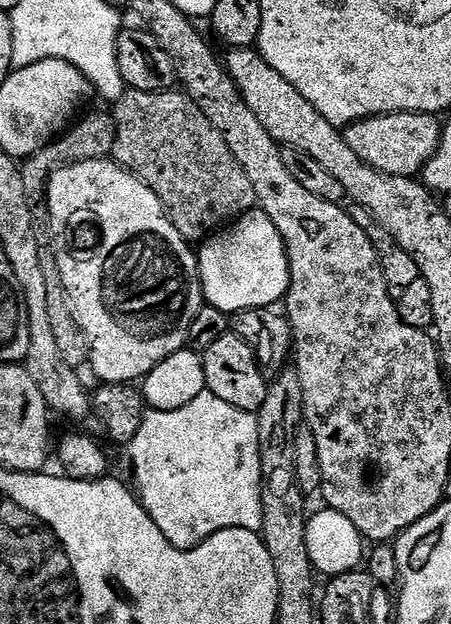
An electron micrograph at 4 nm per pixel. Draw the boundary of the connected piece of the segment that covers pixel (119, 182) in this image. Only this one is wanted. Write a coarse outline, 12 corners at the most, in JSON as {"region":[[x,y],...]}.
{"region":[[111,158],[48,177],[64,294],[104,385],[185,350],[200,261]]}

